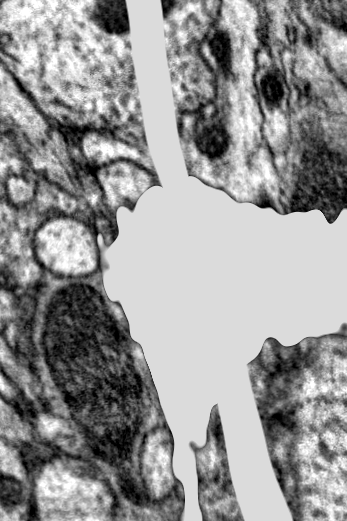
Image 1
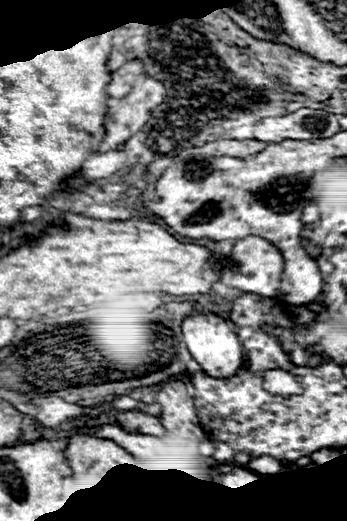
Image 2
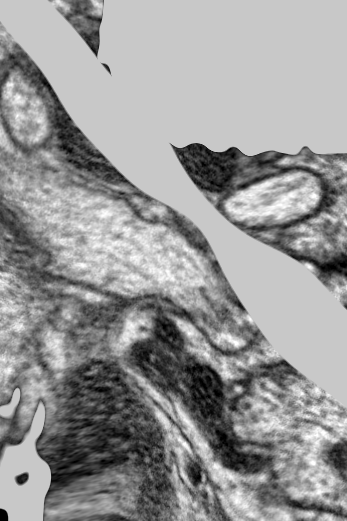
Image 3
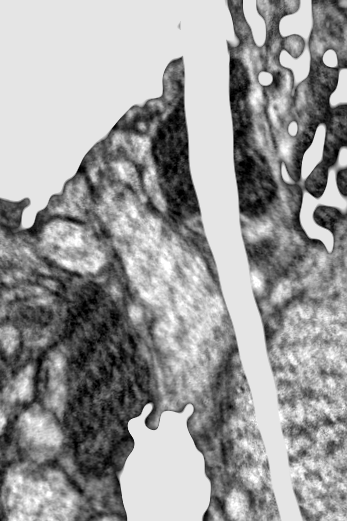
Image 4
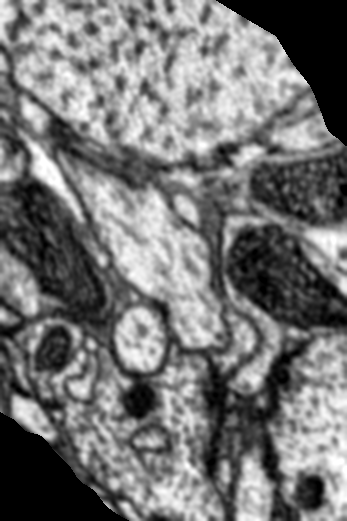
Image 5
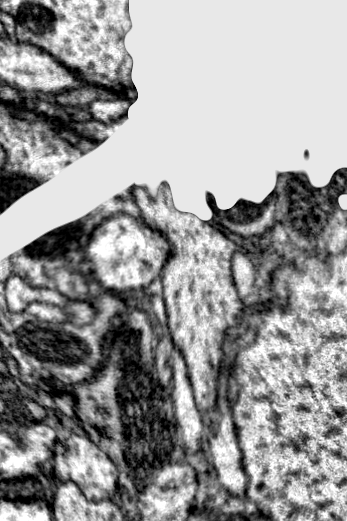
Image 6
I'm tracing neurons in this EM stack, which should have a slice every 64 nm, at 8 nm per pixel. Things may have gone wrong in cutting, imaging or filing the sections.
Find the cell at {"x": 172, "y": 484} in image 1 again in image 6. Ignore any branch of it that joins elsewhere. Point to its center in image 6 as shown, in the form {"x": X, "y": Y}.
{"x": 167, "y": 502}

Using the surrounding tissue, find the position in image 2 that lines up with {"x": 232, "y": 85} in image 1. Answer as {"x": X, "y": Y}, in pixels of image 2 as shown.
{"x": 330, "y": 161}

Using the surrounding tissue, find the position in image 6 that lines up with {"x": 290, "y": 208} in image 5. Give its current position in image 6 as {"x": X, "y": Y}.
{"x": 295, "y": 187}

